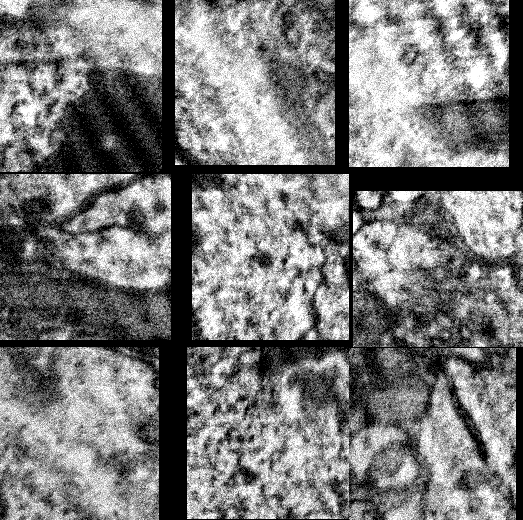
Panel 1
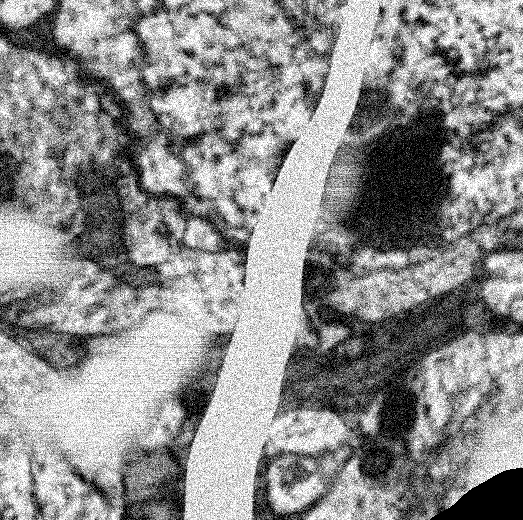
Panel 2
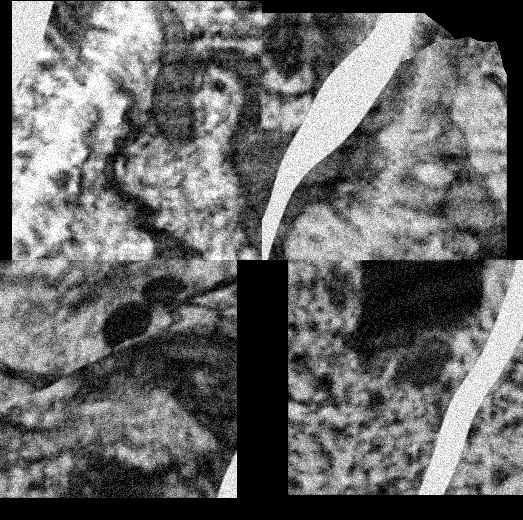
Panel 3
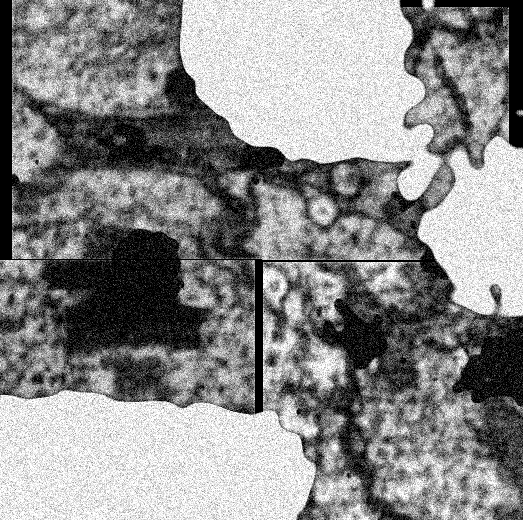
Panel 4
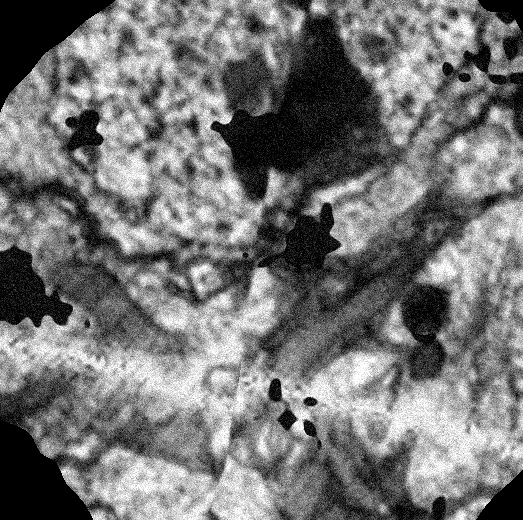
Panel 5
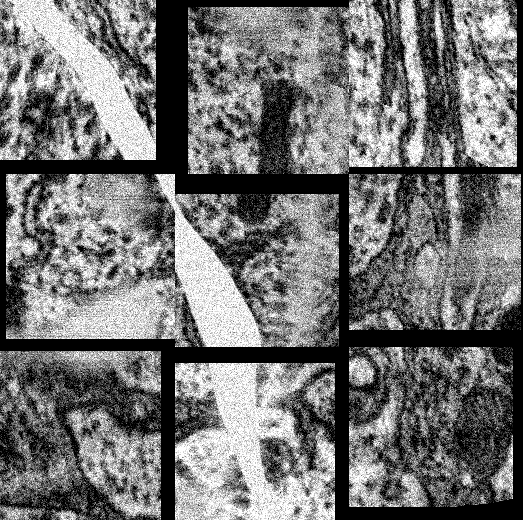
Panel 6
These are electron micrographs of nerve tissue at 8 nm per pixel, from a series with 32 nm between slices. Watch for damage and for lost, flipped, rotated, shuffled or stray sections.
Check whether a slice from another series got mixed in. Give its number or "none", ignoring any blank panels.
6

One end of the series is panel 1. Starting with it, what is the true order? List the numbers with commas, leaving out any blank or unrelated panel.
1, 4, 2, 5, 3

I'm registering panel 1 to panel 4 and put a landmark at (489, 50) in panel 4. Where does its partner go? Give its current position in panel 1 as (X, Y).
(504, 381)

